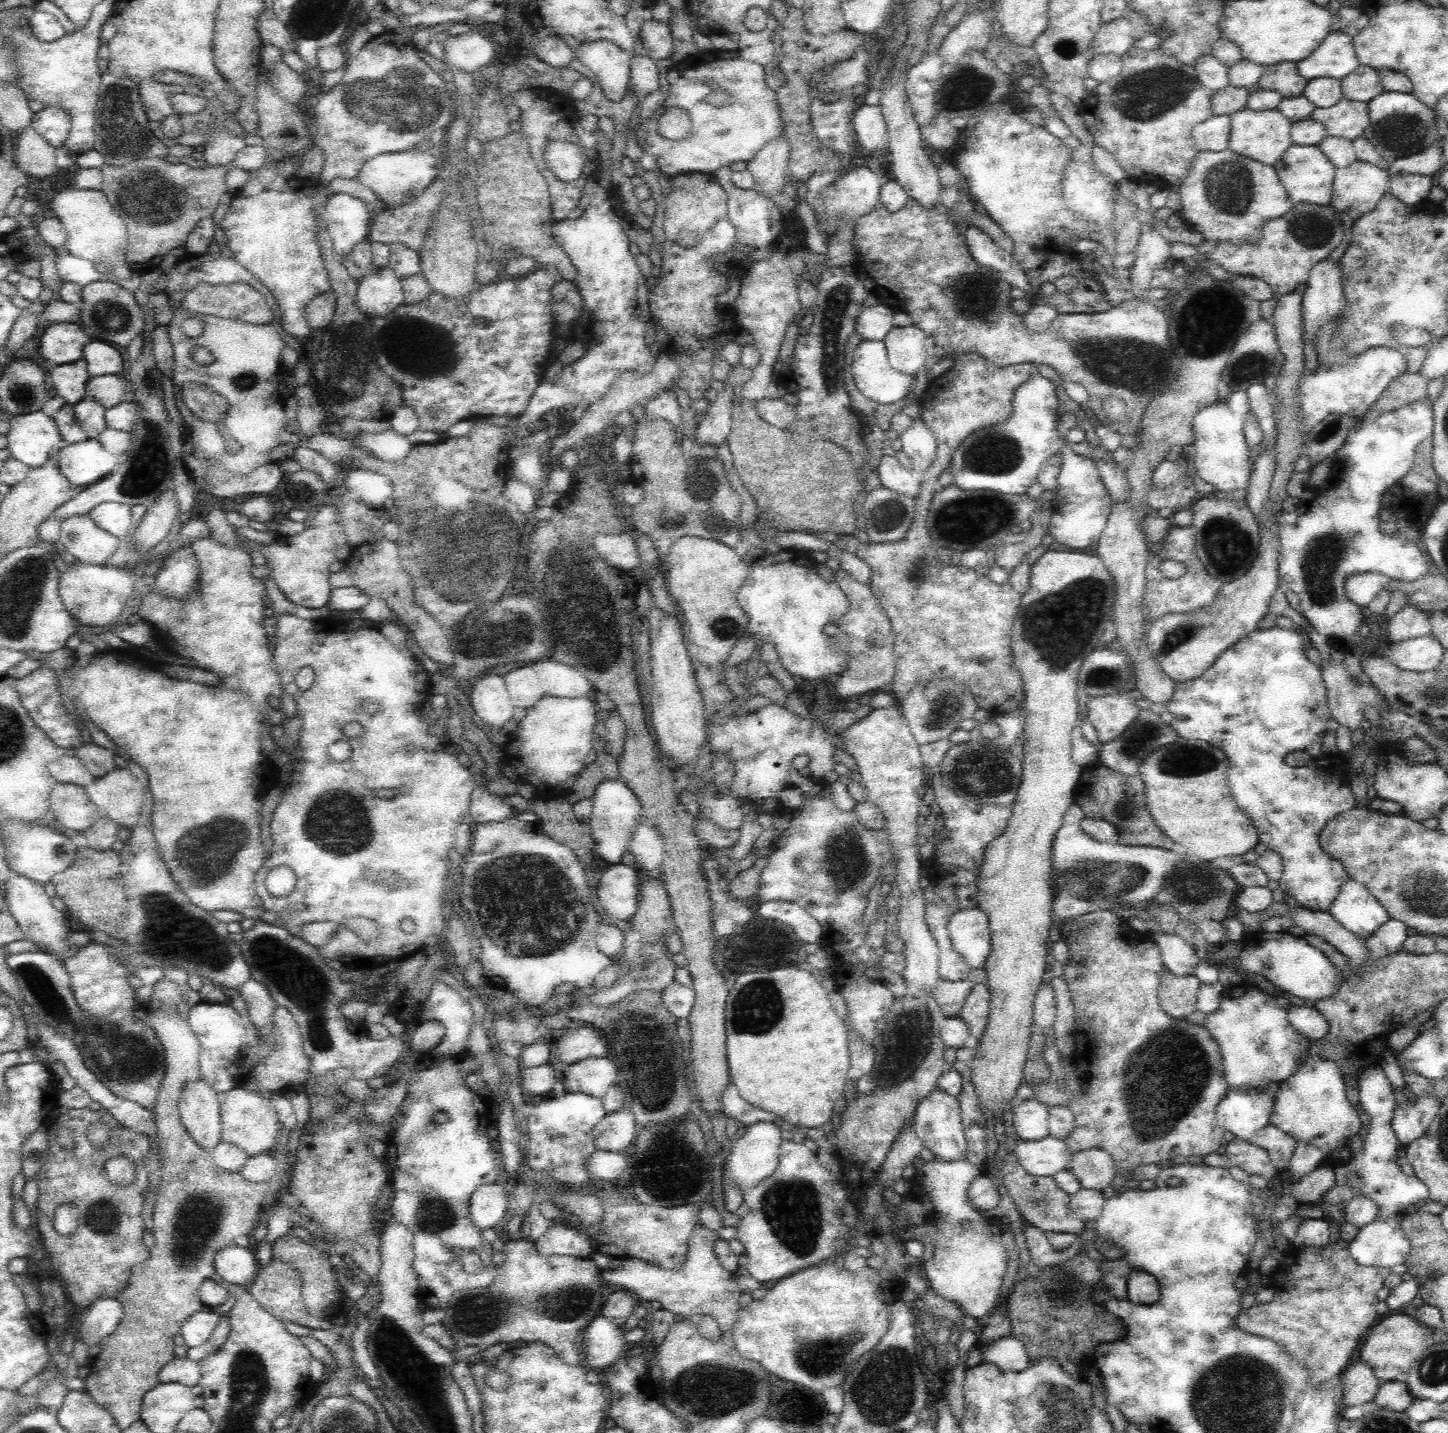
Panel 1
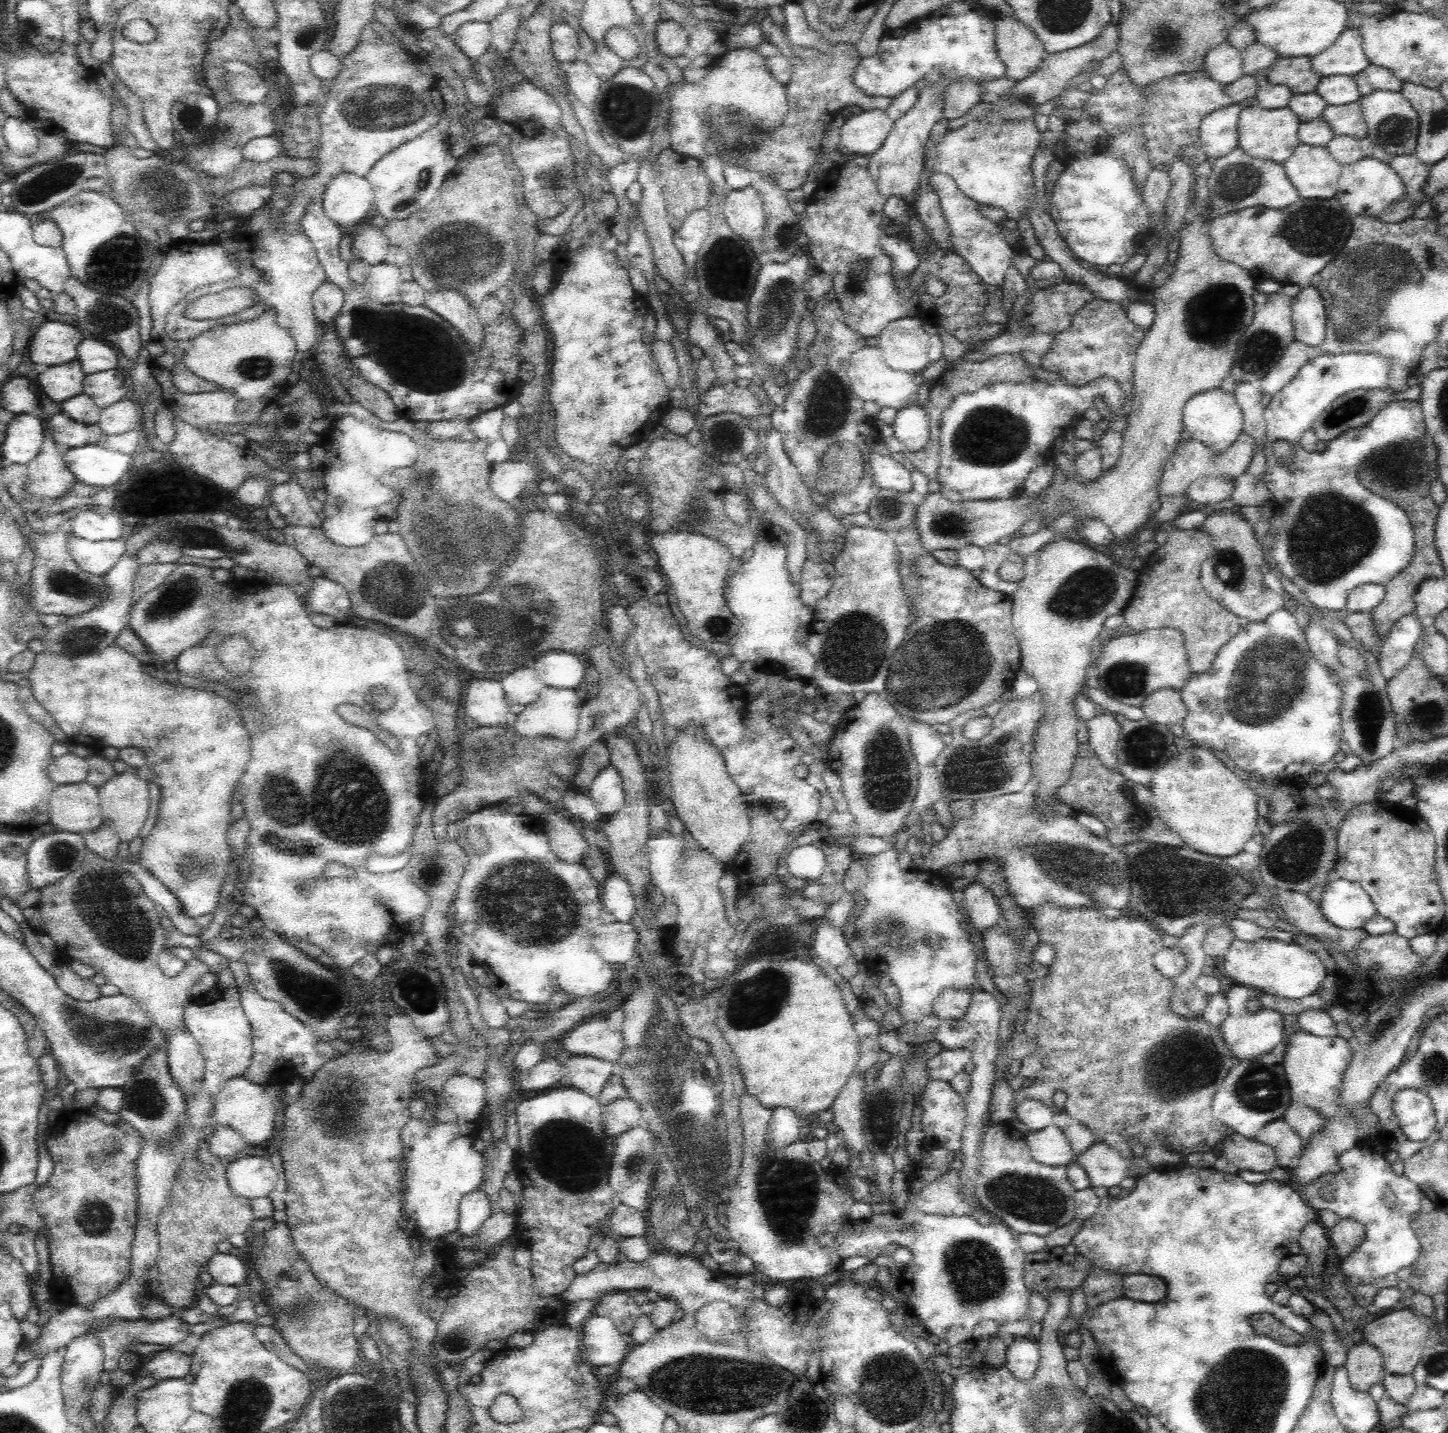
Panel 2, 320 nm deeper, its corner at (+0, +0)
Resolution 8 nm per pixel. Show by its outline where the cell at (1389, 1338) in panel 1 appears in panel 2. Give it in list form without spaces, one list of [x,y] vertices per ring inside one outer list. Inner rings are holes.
[[[1412,1310],[1386,1312],[1386,1316],[1372,1320],[1364,1326],[1364,1340],[1382,1353],[1383,1367],[1390,1374],[1412,1375],[1424,1350],[1428,1336],[1428,1326],[1424,1318],[1416,1318]]]

